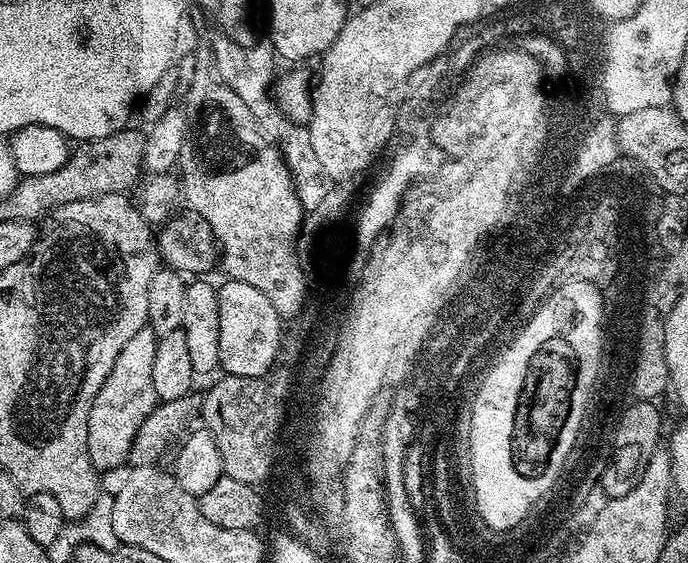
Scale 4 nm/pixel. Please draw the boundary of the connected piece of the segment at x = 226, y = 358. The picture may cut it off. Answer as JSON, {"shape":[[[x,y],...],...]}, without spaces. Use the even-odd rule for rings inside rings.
{"shape":[[[231,278],[219,285],[220,329],[218,330],[218,358],[220,368],[229,376],[264,378],[275,366],[280,347],[280,315],[270,306],[270,298],[246,282]]]}

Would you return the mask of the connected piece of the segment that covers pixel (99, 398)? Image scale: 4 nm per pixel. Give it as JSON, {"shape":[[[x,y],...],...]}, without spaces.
{"shape":[[[150,327],[138,330],[138,334],[134,334],[126,346],[122,346],[122,354],[118,354],[102,390],[98,390],[94,398],[94,406],[90,406],[88,453],[92,465],[101,473],[128,464],[138,430],[157,406],[154,394],[154,350],[157,339]]]}

